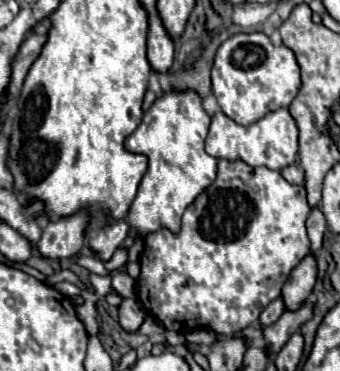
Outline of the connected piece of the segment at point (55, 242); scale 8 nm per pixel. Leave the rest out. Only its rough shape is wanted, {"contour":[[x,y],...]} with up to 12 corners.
{"contour":[[85,215],[43,227],[35,247],[47,259],[83,247]]}

